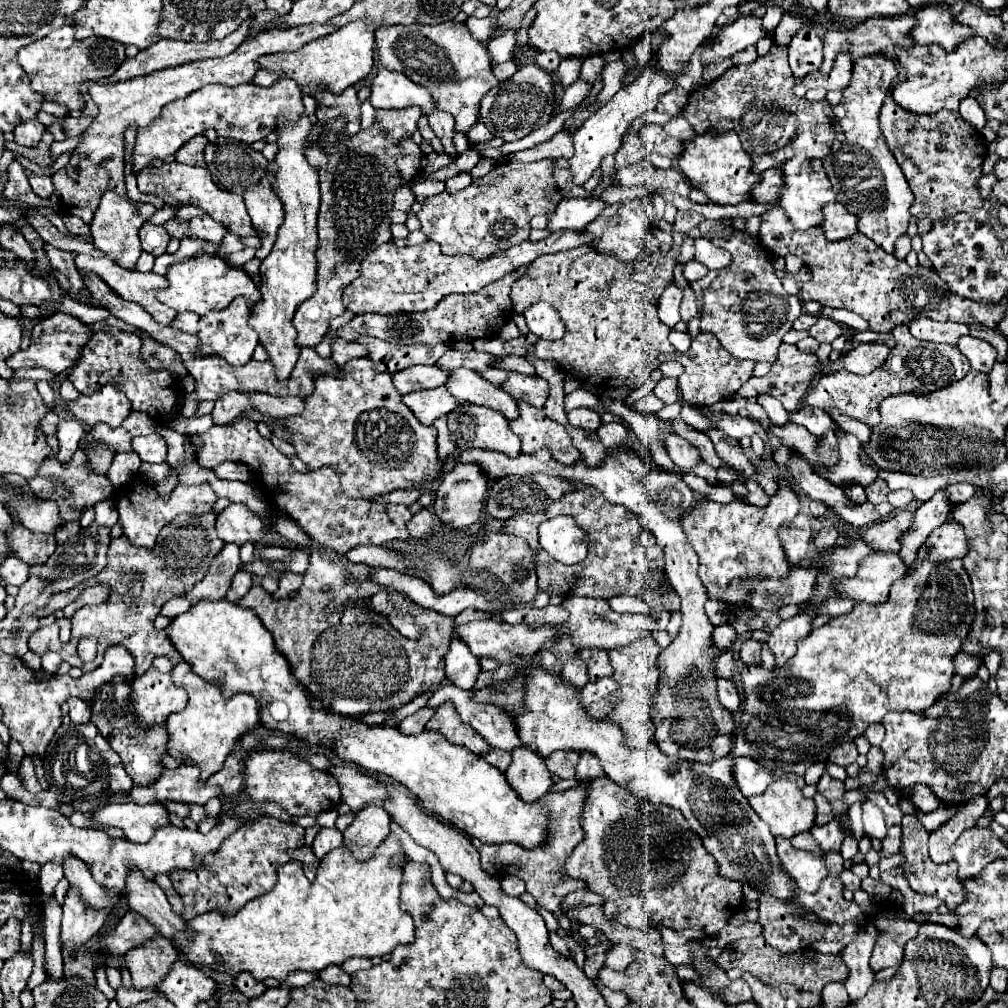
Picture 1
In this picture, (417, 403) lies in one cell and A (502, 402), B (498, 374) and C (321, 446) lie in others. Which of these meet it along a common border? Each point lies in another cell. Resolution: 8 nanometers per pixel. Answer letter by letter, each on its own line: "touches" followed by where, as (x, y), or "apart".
A: touches (448, 392)
B: apart
C: touches (413, 413)

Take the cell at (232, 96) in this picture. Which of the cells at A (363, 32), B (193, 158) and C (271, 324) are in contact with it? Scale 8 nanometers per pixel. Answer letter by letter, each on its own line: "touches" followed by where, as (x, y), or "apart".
A: touches (293, 81)
B: touches (192, 137)
C: touches (287, 120)

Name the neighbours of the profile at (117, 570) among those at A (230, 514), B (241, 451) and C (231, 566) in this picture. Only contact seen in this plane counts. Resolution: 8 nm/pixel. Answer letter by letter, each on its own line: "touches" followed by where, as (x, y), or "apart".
A: touches (216, 531)
B: apart
C: touches (206, 573)

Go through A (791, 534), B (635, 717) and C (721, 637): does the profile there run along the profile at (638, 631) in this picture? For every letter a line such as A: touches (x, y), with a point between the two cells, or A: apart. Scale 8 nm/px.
A: apart
B: touches (628, 643)
C: apart

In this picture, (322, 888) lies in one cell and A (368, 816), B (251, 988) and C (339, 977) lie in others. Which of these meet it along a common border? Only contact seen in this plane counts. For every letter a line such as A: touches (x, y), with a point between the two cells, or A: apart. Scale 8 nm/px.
A: touches (369, 856)
B: touches (250, 974)
C: touches (327, 966)

